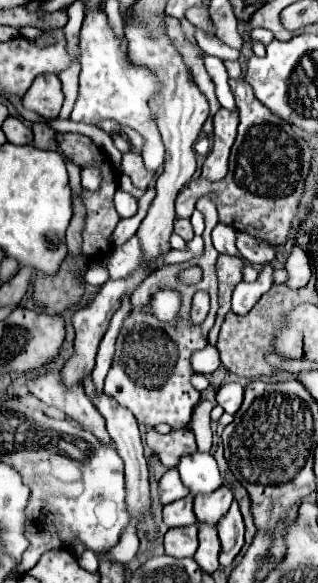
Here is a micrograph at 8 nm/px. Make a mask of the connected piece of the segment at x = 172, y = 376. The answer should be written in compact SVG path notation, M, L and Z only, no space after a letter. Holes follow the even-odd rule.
M202 197L196 203L196 209L204 215L204 223L206 223L206 229L202 235L204 253L200 257L194 257L184 263L160 267L132 293L132 297L130 297L132 309L122 323L120 335L116 339L112 367L110 367L110 371L106 375L106 383L104 383L104 393L114 397L114 401L118 401L118 405L128 409L136 417L138 423L150 425L150 427L154 427L156 423L168 423L174 431L188 425L192 411L194 411L196 403L200 401L200 391L196 391L190 385L190 377L194 373L194 369L190 365L190 357L194 351L204 349L208 345L206 337L214 325L214 315L218 309L218 287L216 287L218 281L216 281L216 273L214 273L218 251L212 247L212 241L210 241L210 233L218 223L218 211L210 197ZM192 265L202 267L204 279L198 285L188 287L188 285L180 283L176 279L176 275L182 269L188 269ZM154 285L158 285L158 290L168 287L182 293L182 317L178 317L178 321L174 325L162 325L162 321L150 317L150 313L142 313L142 305L146 305L146 301L150 301L150 293L154 293ZM200 289L210 295L210 311L201 325L192 325L189 312L194 293Z

